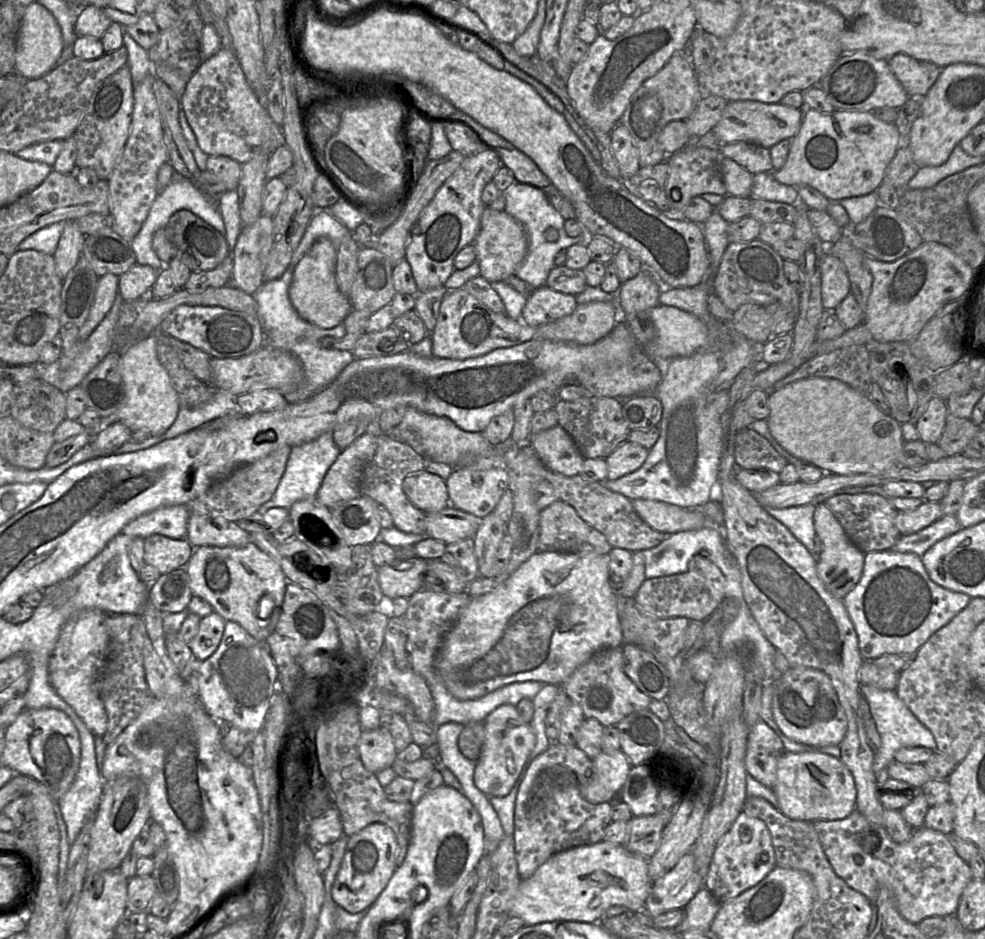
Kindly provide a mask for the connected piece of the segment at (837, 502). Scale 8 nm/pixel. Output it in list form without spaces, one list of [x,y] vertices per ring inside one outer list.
[[[838,494],[825,502],[845,530],[851,542],[863,553],[890,550],[902,537],[895,525],[898,511],[891,505],[889,498],[881,494]]]

